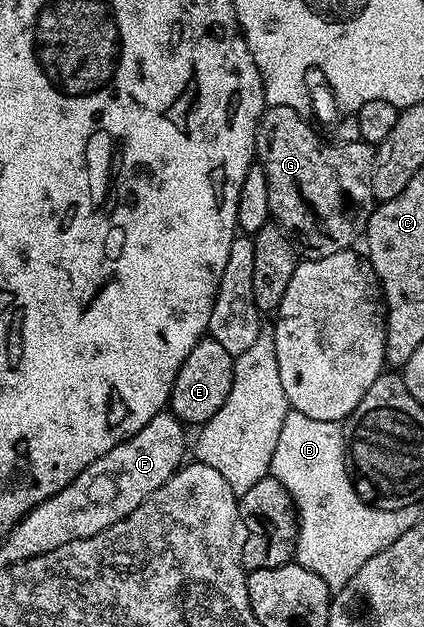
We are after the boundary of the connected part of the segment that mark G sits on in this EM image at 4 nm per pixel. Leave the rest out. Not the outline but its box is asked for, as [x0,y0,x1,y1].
[256,105,376,255]

